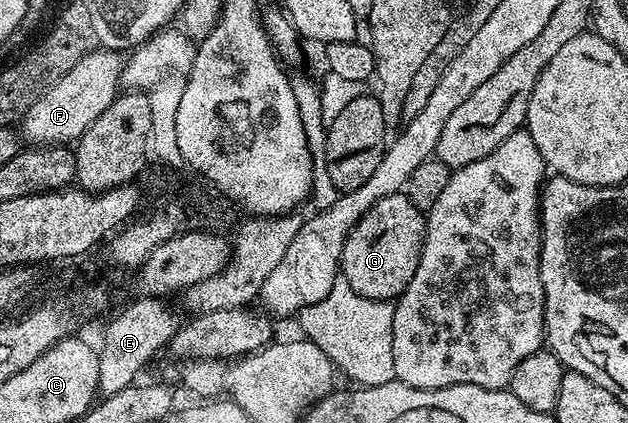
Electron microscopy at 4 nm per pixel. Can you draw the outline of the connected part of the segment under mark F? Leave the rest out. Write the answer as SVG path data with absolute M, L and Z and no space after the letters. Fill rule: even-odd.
M103 47L88 51L55 85L44 90L20 118L20 133L27 142L38 145L61 145L77 142L96 115L104 115L120 92L124 64L121 52Z

